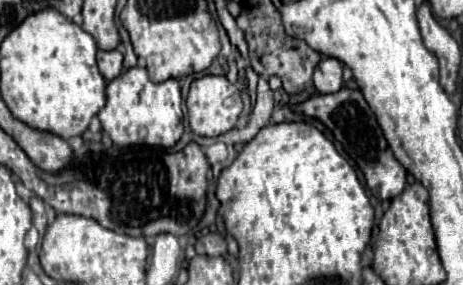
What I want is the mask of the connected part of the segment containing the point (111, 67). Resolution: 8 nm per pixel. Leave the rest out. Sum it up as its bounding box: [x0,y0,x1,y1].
[97,50,123,80]

